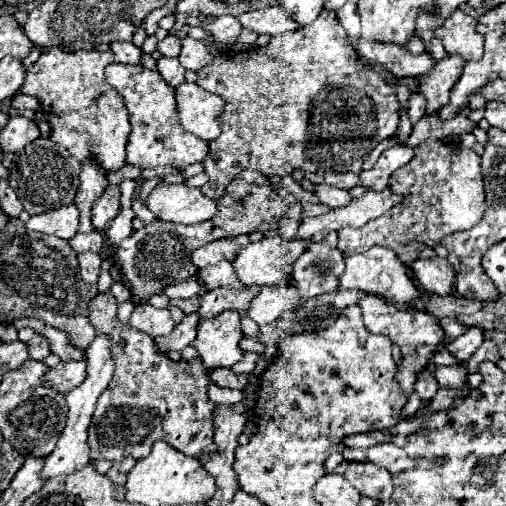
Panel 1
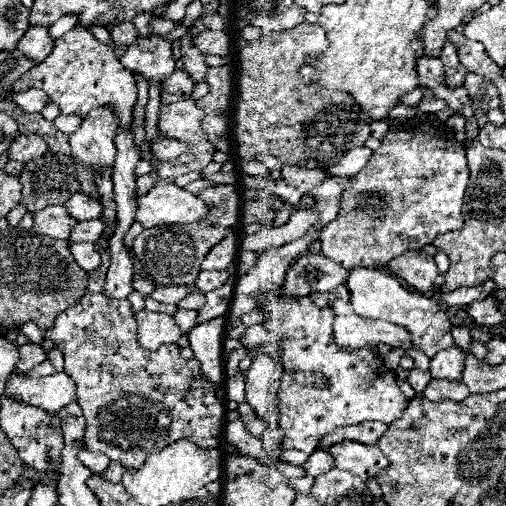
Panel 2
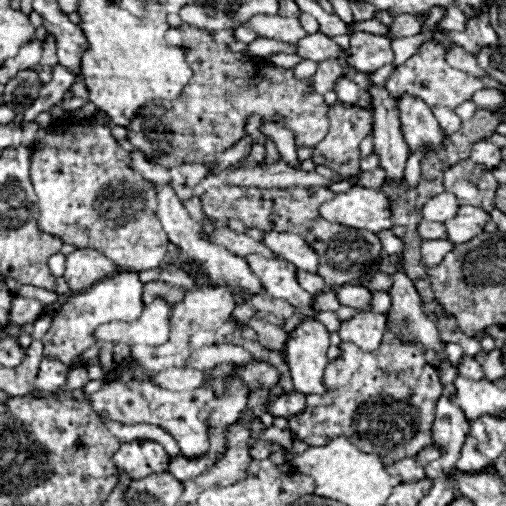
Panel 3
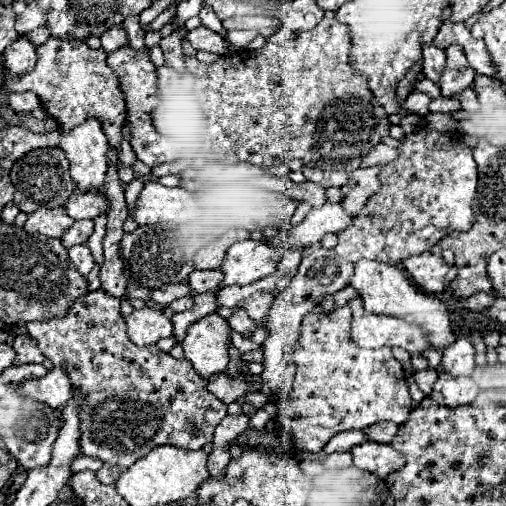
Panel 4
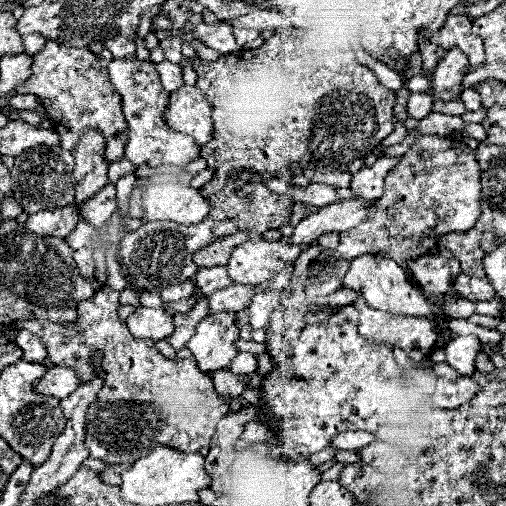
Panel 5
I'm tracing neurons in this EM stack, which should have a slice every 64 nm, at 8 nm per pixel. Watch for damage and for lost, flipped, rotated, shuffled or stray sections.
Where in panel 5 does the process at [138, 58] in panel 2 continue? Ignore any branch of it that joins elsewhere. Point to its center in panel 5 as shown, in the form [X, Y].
[152, 143]

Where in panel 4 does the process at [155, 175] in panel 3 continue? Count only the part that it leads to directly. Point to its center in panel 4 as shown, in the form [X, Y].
[381, 155]

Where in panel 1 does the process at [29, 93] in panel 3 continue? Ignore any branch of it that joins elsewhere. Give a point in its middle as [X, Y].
[505, 91]

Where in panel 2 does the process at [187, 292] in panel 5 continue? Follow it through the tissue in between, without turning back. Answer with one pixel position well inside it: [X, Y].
[172, 296]

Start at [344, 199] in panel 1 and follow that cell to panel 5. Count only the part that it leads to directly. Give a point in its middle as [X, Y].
[320, 195]

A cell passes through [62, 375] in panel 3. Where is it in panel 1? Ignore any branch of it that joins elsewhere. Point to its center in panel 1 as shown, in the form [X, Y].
[465, 346]

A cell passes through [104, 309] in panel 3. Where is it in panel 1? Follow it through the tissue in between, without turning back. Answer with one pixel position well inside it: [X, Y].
[379, 272]

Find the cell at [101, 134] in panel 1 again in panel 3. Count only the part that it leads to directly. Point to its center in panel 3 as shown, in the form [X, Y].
[425, 75]

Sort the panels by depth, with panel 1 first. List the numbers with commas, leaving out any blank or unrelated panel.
1, 5, 4, 2, 3

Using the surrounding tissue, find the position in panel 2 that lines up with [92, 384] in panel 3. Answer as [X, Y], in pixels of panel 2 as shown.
[404, 384]

